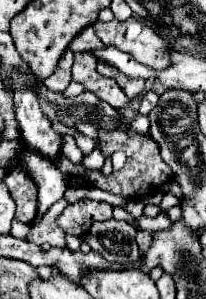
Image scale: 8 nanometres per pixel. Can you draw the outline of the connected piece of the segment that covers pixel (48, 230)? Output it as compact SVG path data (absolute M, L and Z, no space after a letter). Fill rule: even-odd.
M61 198L59 202L55 202L41 218L39 224L31 224L31 230L29 234L25 236L27 242L35 242L35 244L43 244L43 242L49 242L53 248L67 248L65 244L65 232L57 226L57 216L61 214L61 210L67 206L65 198Z

